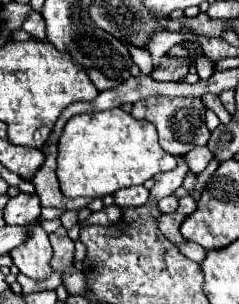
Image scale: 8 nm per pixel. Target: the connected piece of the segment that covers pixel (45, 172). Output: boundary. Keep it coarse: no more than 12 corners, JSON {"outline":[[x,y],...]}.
{"outline":[[56,144],[32,178],[40,204],[80,210],[88,200],[68,200],[60,192]]}

